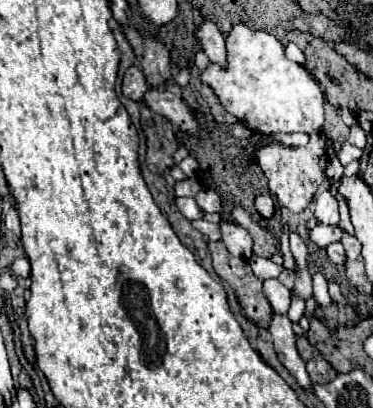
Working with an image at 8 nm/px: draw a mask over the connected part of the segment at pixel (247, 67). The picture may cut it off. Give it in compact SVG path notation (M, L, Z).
M235 25L227 43L227 61L229 69L223 71L219 65L209 65L201 73L201 81L207 83L219 97L225 111L233 113L239 121L243 121L249 129L269 135L269 133L313 133L323 125L323 91L315 83L315 79L295 61L285 57L283 45L265 31L253 31L245 25Z

